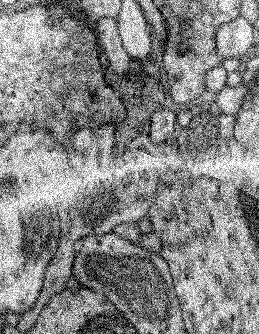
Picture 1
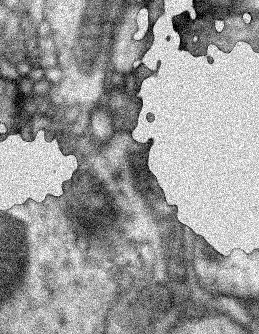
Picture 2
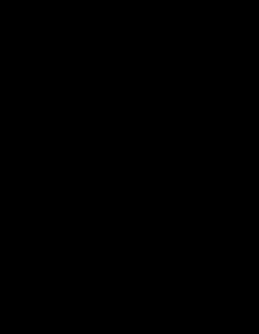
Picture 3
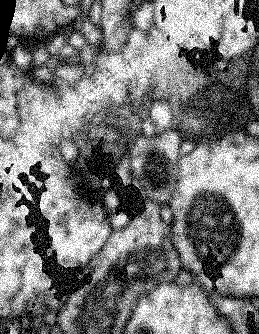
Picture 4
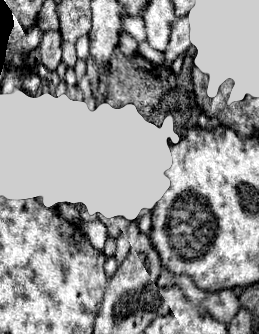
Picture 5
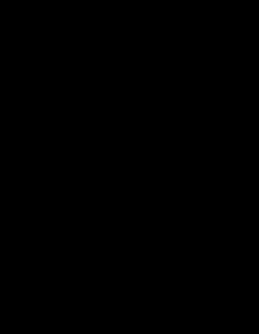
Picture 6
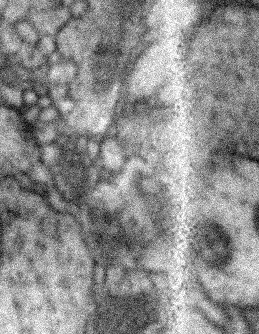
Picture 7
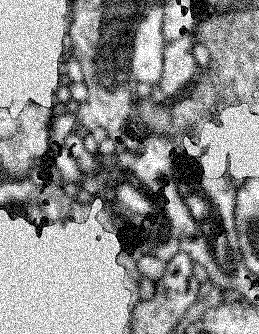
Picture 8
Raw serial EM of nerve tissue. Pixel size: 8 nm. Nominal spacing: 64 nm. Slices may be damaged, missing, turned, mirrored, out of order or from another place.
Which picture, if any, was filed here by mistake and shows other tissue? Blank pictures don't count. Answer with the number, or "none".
none

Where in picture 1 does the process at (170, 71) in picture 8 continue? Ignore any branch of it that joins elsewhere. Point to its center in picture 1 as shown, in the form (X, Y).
(108, 32)

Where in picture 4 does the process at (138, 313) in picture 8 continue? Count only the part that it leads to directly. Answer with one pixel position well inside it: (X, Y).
(137, 258)

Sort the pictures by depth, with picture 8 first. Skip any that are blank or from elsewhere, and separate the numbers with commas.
8, 2, 7, 1, 5, 4

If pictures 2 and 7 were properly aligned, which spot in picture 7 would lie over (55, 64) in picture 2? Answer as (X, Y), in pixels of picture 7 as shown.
(65, 93)

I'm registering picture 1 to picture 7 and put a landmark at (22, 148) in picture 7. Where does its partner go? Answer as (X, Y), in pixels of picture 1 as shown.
(252, 120)

